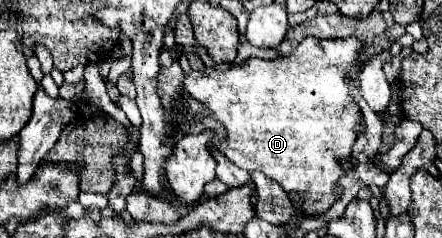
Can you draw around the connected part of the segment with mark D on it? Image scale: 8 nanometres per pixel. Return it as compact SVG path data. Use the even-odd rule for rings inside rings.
M303 38L289 56L275 60L265 58L247 58L239 66L231 66L225 72L217 72L211 66L205 66L203 72L191 70L183 76L183 90L189 98L207 106L211 116L225 126L225 140L215 146L227 160L235 166L249 172L263 172L269 180L277 182L287 194L297 194L303 204L303 214L327 212L331 204L339 198L335 194L339 178L345 170L339 164L339 158L351 156L355 144L355 128L363 124L361 108L351 98L349 88L359 86L359 66L355 60L363 44L355 38Z

